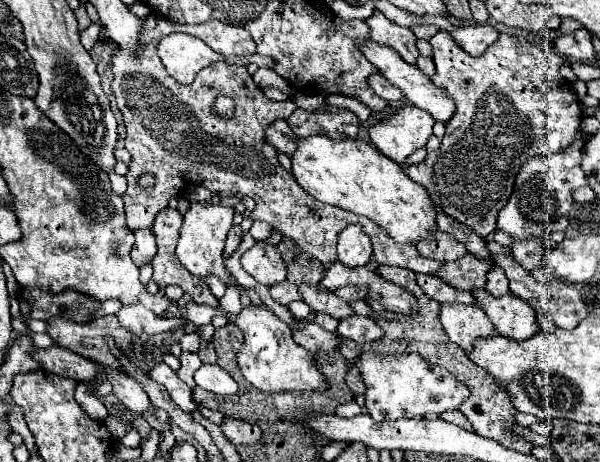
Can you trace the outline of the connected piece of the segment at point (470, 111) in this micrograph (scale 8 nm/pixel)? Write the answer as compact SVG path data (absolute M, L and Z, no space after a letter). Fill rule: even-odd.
M439 31L429 39L429 43L433 47L433 61L437 67L431 81L445 89L445 95L455 101L455 113L445 125L445 137L439 149L429 153L423 163L409 165L403 171L415 183L423 185L431 201L441 205L447 215L473 227L481 237L487 237L497 229L497 213L509 201L519 167L527 157L537 153L553 155L567 149L575 141L575 133L581 129L583 107L571 85L559 73L565 59L543 45L527 41L525 37L501 33L499 39L479 57L465 53L449 31Z

